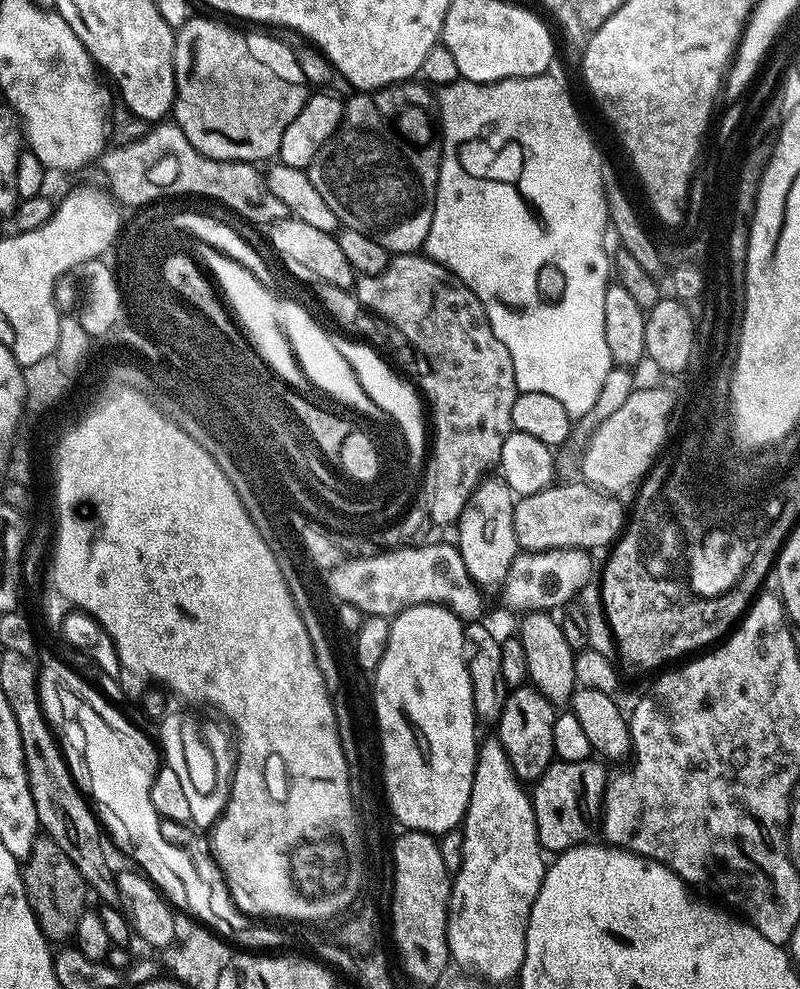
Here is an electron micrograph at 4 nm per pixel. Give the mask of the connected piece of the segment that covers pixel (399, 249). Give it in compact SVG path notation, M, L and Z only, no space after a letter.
M401 82L389 84L386 88L377 88L374 92L357 91L356 96L347 97L344 105L344 120L340 123L340 129L328 139L322 146L322 150L314 157L306 171L310 182L318 189L318 194L326 201L326 206L334 210L334 214L340 219L345 229L352 229L358 234L368 235L370 239L384 247L389 254L412 254L423 249L424 240L430 234L430 222L434 218L434 206L436 205L436 187L440 177L441 141L438 139L437 129L434 127L434 96L427 92L429 89L423 83Z

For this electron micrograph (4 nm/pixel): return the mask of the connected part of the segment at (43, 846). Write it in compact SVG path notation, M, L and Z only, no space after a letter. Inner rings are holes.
M40 834L31 846L31 854L24 862L22 875L27 901L34 910L43 936L54 944L71 941L76 935L81 914L86 910L86 894L88 895L87 884L74 862L59 849L56 842Z

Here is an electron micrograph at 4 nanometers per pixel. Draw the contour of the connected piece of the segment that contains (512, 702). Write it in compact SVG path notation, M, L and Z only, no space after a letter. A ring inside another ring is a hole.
M531 686L513 688L508 693L498 721L498 739L508 755L510 766L520 782L535 782L551 766L554 750L554 722L558 712L552 703Z

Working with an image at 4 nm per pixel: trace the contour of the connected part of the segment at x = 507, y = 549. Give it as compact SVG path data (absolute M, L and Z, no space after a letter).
M487 477L479 483L457 520L460 530L460 542L457 548L460 557L466 563L467 572L472 580L484 588L503 583L509 572L509 566L520 550L513 524L515 495L503 479L492 477Z

